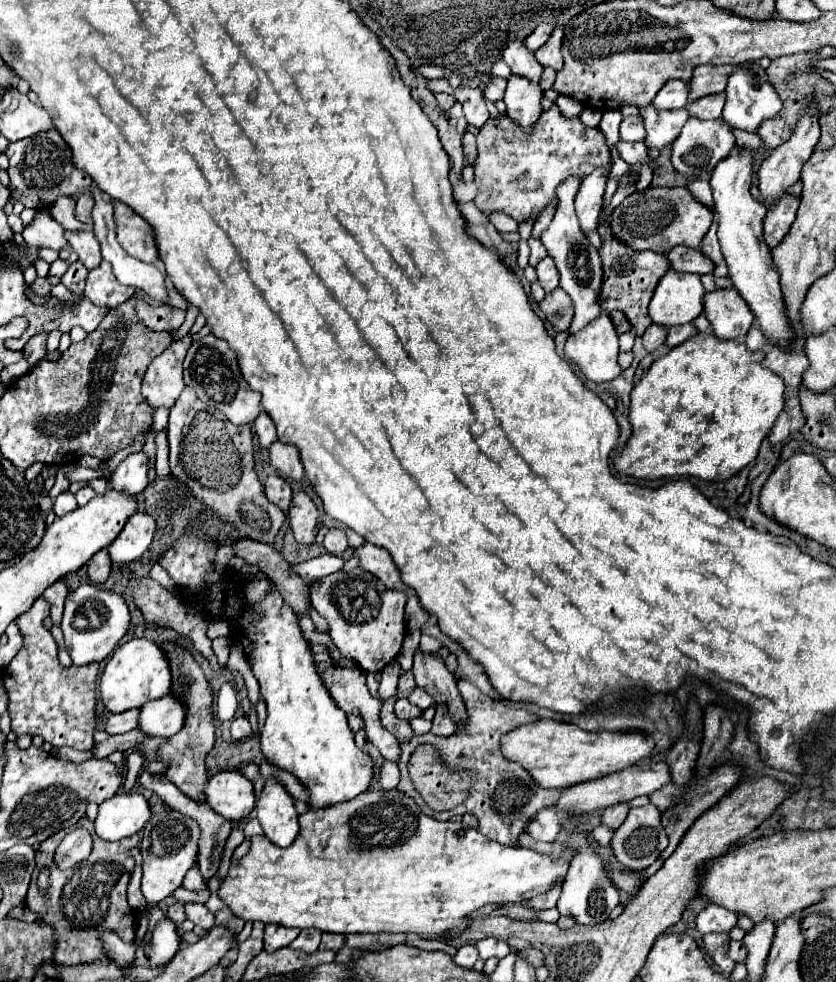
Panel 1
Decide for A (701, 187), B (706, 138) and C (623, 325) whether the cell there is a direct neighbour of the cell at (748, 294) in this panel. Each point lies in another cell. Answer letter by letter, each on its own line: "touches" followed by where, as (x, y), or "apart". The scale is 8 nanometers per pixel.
A: touches (712, 192)
B: touches (721, 160)
C: apart

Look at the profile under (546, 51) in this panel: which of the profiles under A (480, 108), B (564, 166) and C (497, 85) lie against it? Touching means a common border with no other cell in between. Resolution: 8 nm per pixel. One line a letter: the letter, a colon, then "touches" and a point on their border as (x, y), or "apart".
A: apart
B: apart
C: apart

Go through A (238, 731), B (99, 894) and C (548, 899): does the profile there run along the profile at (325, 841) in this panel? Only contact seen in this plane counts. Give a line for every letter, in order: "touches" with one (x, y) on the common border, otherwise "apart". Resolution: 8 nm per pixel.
A: apart
B: apart
C: touches (546, 891)

